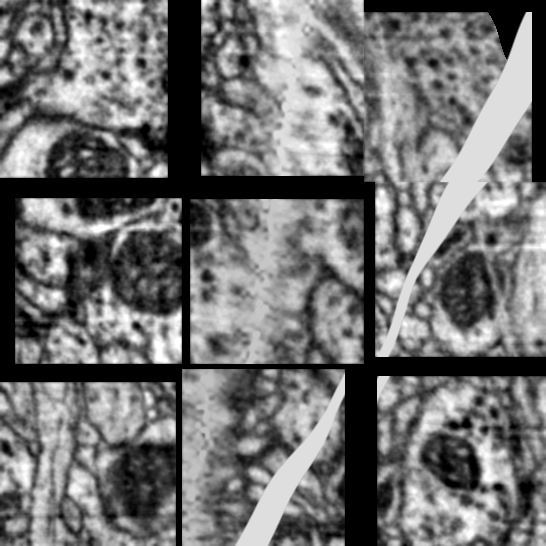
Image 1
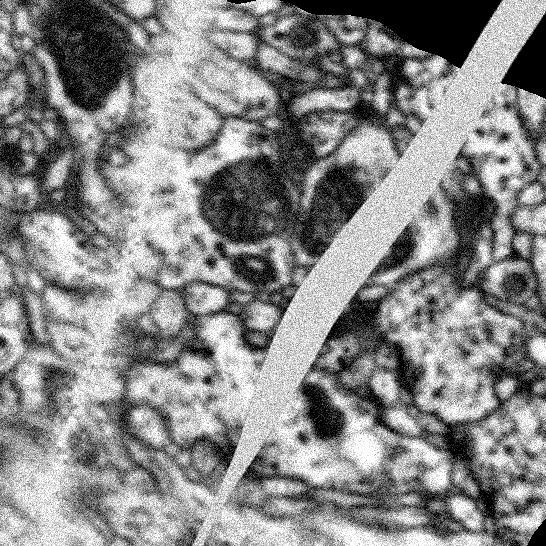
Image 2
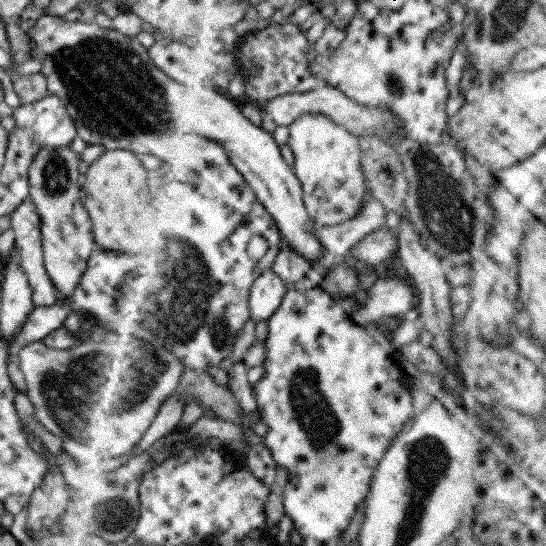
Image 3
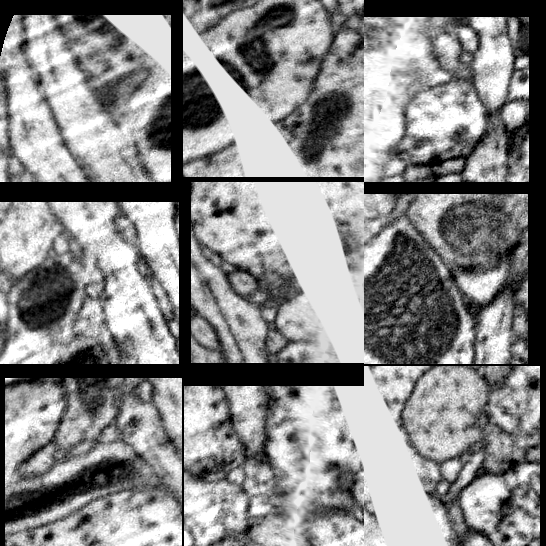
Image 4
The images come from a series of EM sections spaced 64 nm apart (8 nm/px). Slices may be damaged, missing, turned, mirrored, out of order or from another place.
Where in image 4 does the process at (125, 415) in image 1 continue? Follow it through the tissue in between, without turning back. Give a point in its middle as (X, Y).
(445, 414)

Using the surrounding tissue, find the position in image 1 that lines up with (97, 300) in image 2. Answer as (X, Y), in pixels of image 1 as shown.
(351, 357)

